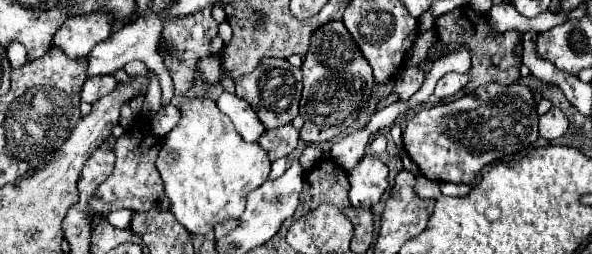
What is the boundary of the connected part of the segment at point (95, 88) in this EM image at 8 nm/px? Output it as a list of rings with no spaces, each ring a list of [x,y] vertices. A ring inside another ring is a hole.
[[[99,75],[99,77],[89,77],[85,83],[83,83],[83,89],[81,89],[81,101],[97,101],[99,97],[111,93],[113,89],[117,87],[117,81],[111,77],[111,75]]]

